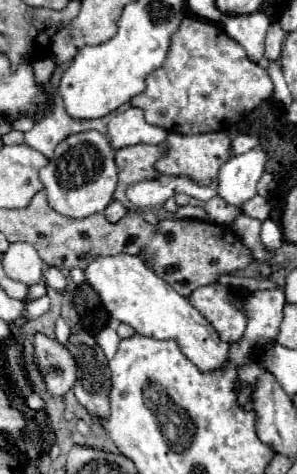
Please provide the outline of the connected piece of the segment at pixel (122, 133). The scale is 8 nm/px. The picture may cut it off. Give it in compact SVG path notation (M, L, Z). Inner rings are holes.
M129 107L109 121L109 143L113 149L123 149L139 143L159 145L165 143L167 133L167 129L149 125L139 107Z

